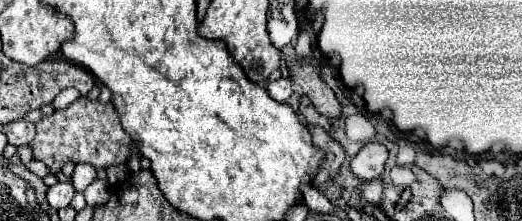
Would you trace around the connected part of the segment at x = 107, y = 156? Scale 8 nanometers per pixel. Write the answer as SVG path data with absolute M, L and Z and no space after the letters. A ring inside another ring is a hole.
M79 98L65 110L55 110L55 114L45 116L37 126L37 136L29 144L33 148L33 158L47 164L51 172L59 172L65 162L89 162L95 168L109 168L127 162L129 154L135 152L135 144L123 132L119 116L111 102L101 104L99 100Z

